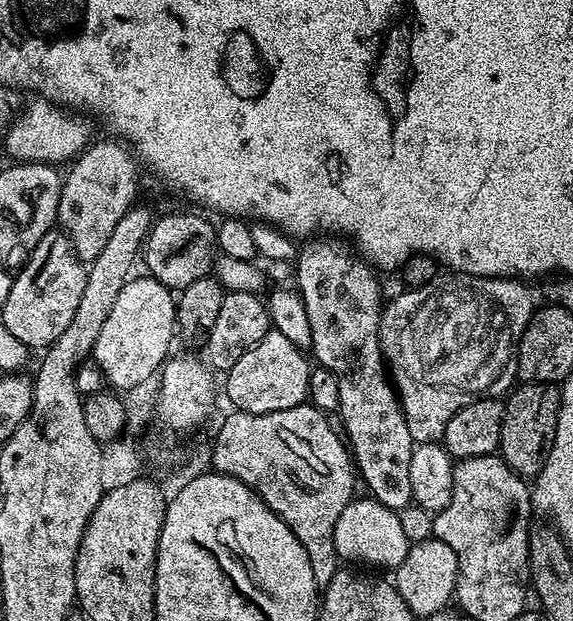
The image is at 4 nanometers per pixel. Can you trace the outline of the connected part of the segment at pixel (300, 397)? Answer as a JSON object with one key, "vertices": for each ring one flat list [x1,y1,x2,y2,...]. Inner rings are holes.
{"vertices":[[271,328,270,332,256,343,225,374,226,397,235,410,243,413,271,413,284,411,288,407,303,404,308,397,308,379,311,362,306,362,307,354,294,346,288,335]]}

